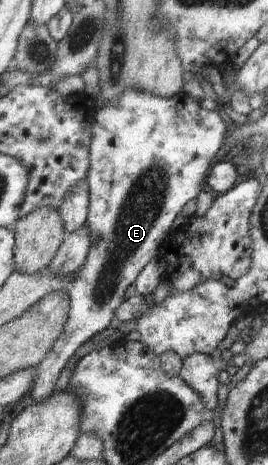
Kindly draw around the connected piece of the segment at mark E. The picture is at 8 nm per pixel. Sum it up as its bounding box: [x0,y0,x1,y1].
[30,88,228,404]

